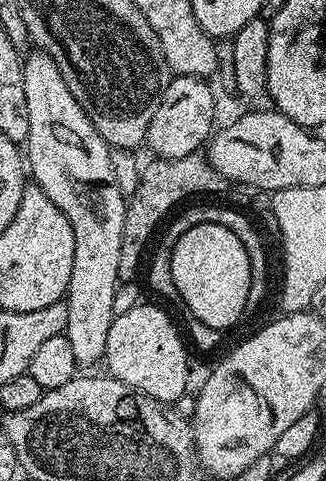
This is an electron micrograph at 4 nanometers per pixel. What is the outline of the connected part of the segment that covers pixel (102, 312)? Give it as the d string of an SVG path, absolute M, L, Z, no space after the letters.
M31 49L23 59L23 80L25 81L25 105L29 109L29 133L25 140L25 163L29 168L30 178L34 186L41 188L45 197L65 213L69 225L73 229L73 273L69 277L69 285L65 302L69 309L69 321L65 332L69 345L73 345L73 357L76 364L83 369L91 369L95 362L102 360L107 354L109 341L109 325L115 319L113 297L121 286L119 266L121 265L121 241L125 233L125 217L128 200L123 190L115 181L111 164L112 148L101 137L101 133L89 121L85 109L69 93L69 85L65 85L65 77L61 77L61 69L57 69L57 61L43 51Z

